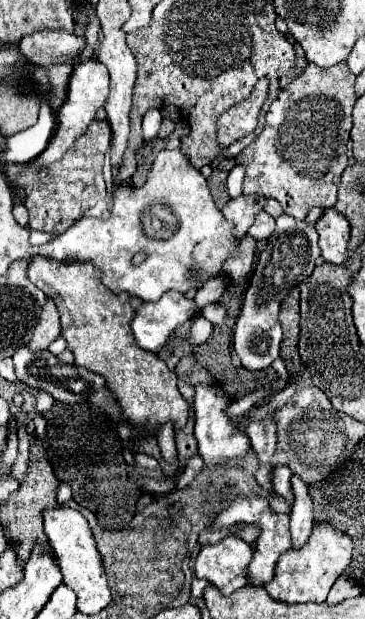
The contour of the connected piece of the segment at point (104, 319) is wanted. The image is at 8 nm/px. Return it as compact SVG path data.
M34 257L30 261L28 279L54 299L60 311L62 337L68 341L68 349L74 353L74 365L106 377L108 387L114 391L114 397L122 407L124 419L136 425L150 425L156 431L166 421L172 421L176 431L186 423L190 405L176 387L176 373L170 371L162 359L138 347L134 341L130 329L130 321L134 317L134 309L128 303L130 295L114 295L100 285L100 271L86 261L80 263Z

